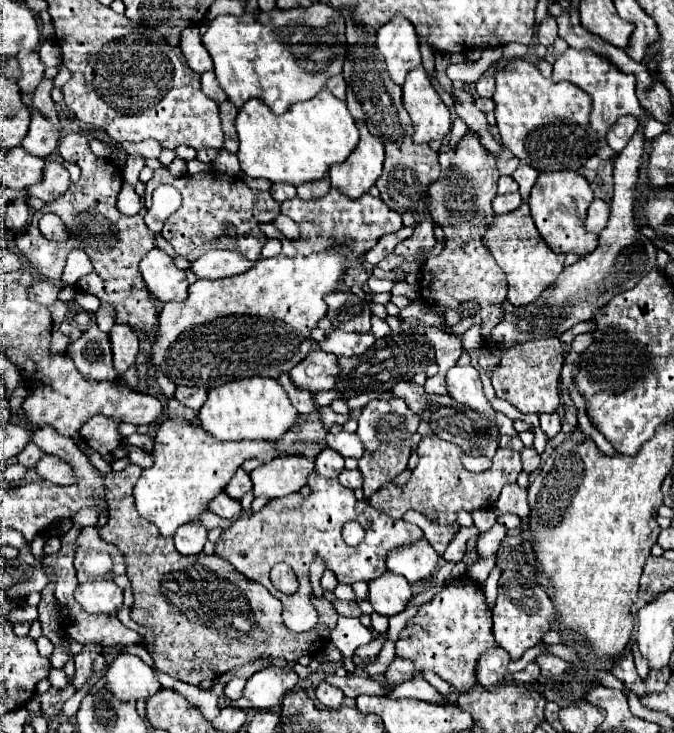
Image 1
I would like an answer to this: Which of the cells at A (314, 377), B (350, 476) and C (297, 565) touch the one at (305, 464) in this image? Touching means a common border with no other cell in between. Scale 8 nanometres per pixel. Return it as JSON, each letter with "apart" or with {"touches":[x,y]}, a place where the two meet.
{"A":"apart","B":"apart","C":{"touches":[284,496]}}

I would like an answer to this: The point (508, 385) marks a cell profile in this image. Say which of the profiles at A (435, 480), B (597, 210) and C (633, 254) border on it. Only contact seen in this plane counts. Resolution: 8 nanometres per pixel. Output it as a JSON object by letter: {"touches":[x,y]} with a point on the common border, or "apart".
{"A":"apart","B":"apart","C":{"touches":[530,341]}}

